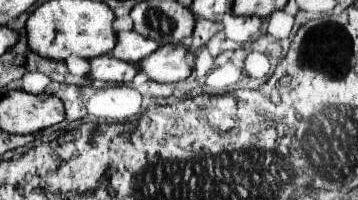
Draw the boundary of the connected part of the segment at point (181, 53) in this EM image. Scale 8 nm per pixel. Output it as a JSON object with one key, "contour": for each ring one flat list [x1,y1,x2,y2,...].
{"contour":[[190,40,160,46,152,56,148,56,146,60,140,62,140,70,146,72,150,76,150,80,154,80,154,82,180,82,180,80,186,80,192,74,192,66,186,60,188,48,190,48]]}

